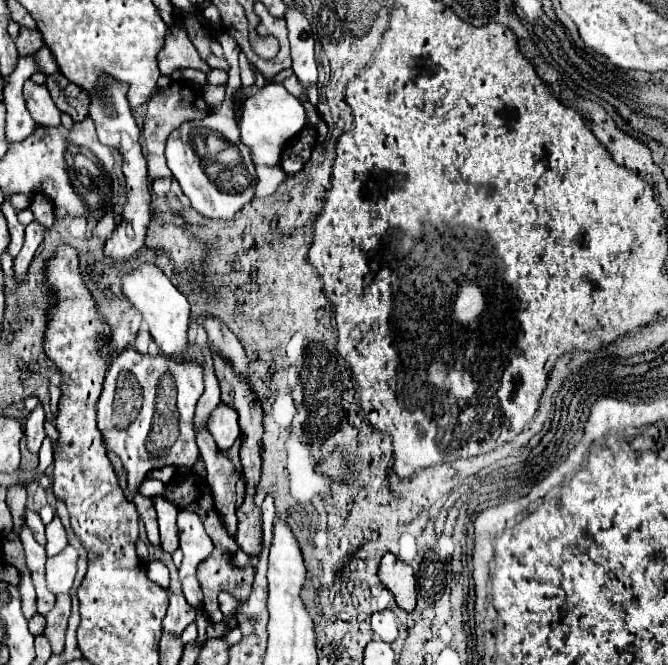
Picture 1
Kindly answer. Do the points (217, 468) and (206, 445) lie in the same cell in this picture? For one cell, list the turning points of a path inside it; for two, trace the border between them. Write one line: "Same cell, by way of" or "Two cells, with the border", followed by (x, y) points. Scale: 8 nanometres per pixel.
Same cell, by way of (211, 458)

